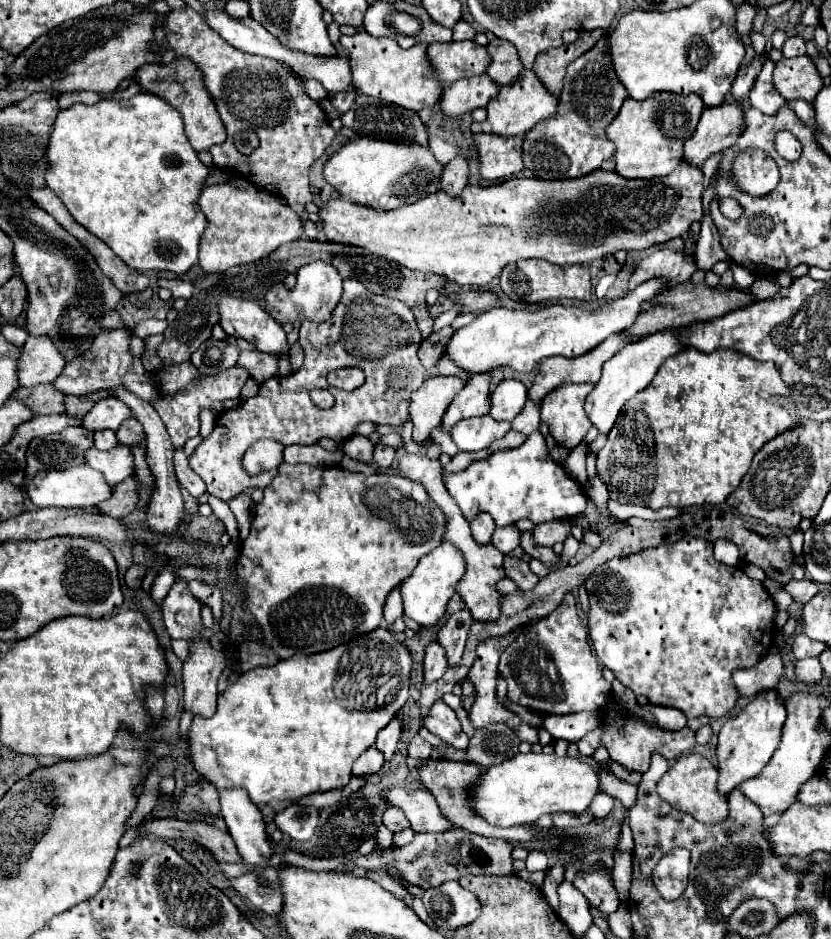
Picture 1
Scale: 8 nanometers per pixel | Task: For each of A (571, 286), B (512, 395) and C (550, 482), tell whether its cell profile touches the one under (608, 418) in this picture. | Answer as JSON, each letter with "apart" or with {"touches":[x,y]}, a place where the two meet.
{"A":"apart","B":"apart","C":"apart"}

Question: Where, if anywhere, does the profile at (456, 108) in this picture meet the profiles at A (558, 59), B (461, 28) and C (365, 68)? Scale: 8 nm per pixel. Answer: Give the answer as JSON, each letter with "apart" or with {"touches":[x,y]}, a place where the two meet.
{"A":"apart","B":"apart","C":{"touches":[441,95]}}

